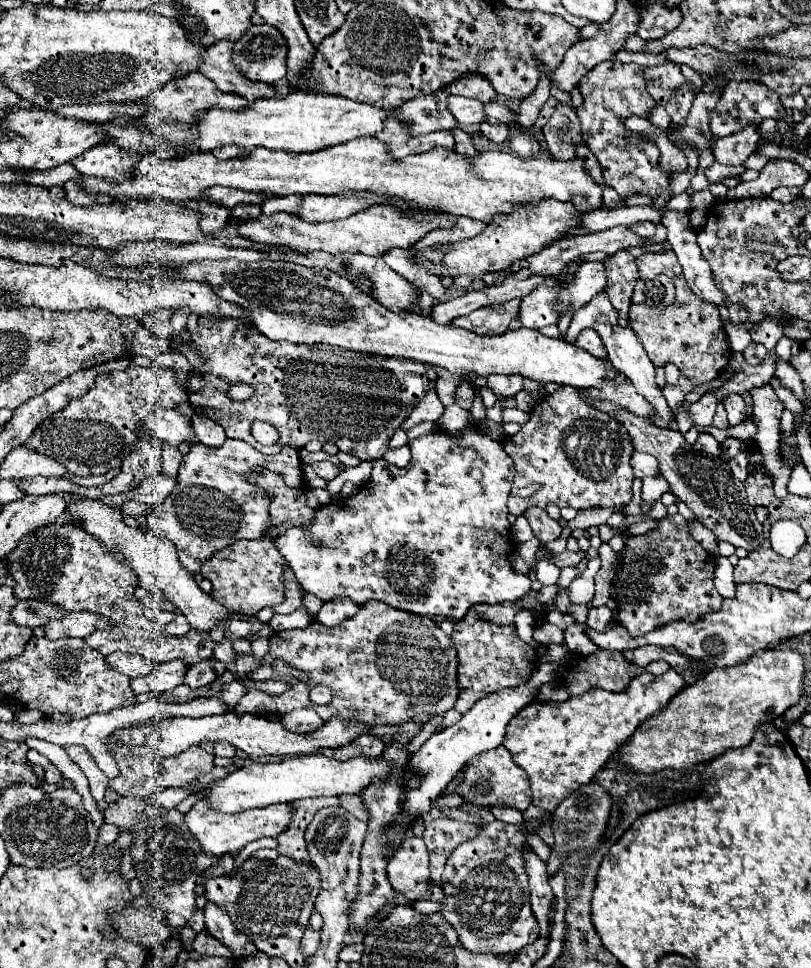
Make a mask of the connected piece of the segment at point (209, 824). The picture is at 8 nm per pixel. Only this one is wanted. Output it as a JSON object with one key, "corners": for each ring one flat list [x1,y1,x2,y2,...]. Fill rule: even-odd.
{"corners":[[194,803,194,807,184,815,184,823,192,831,192,835,198,839,206,855,222,857,224,853,236,853,250,841,256,841,260,837,278,837,290,823,292,807,288,803,282,805,268,805,262,809,252,809,236,815,220,815,216,811,208,811,204,803]]}

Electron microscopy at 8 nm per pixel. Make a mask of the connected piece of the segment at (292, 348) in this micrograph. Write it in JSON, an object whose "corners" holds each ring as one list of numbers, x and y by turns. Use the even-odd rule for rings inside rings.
{"corners":[[198,319,198,323,198,333,182,331,172,339,172,349,178,349,190,361,190,375,186,387,190,403,198,413,216,421,230,439,242,439,262,453,276,453,282,445,302,449,308,441,318,439,322,443,334,441,340,451,352,453,358,459,380,459,386,453,388,439,404,421,404,413,412,413,414,405,426,395,426,375,394,373,394,363,406,363,404,359,364,355,328,345,304,347,294,343,270,341,264,339,260,331,240,331,240,327,236,327,236,323,230,323,230,319,224,319,224,323,212,323,212,319],[238,381,244,381,256,389,252,399,248,399,246,403,234,403,226,397,226,389],[254,421,266,421,274,425,280,433,278,443,270,447,260,445,250,433]]}

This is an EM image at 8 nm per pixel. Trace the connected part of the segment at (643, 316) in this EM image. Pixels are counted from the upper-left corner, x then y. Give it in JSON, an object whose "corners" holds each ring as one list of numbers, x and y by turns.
{"corners":[[660,251,660,253,644,253,636,259,640,278,644,281,655,280,656,275,673,271,672,279,676,287,676,299,668,307,648,307,648,305,630,305,630,327,638,335,640,343,644,345,650,361,654,365,674,363,682,375,692,379,696,385,704,385,716,379,730,363,730,347,726,341,726,331,722,327,718,307,696,297,694,291,688,287,682,267,676,259,674,251]]}

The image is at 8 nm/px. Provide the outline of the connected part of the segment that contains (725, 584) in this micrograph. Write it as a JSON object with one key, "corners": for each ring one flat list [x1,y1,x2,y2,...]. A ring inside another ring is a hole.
{"corners":[[716,557,716,571,714,571,714,585,722,597,734,595,734,579,732,579,734,567,726,557]]}

